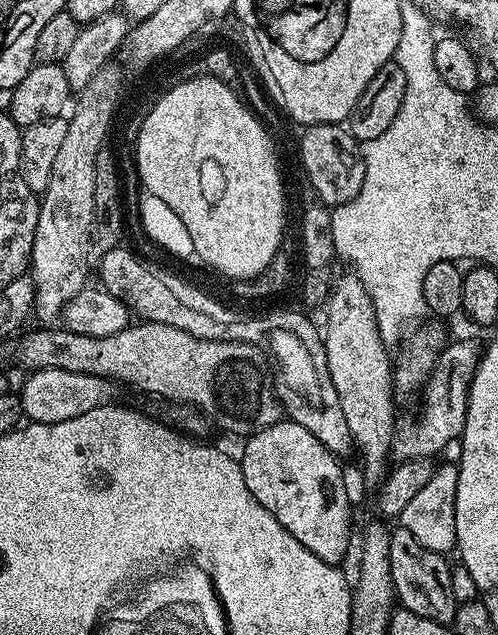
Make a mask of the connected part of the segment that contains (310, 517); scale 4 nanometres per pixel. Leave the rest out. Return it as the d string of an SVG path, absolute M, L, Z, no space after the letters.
M292 421L257 431L244 443L239 462L251 497L255 497L299 545L311 549L311 553L323 561L340 564L340 559L349 551L349 530L353 527L349 487L341 472L342 460L332 455L315 433L307 433L303 425Z

